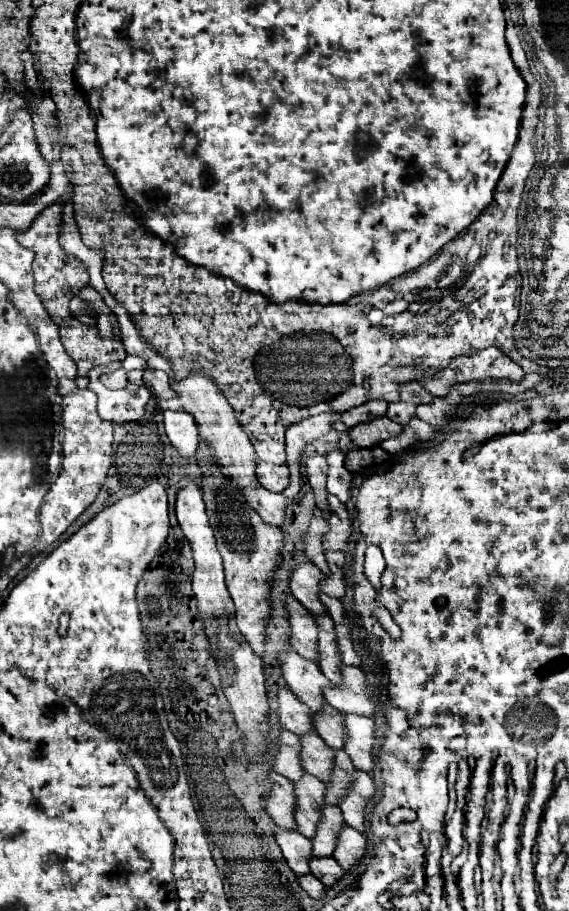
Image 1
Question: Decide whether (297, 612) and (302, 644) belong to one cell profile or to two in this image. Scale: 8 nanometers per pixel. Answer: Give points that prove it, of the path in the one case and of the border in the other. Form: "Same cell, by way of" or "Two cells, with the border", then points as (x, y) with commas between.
Same cell, by way of (299, 628)

